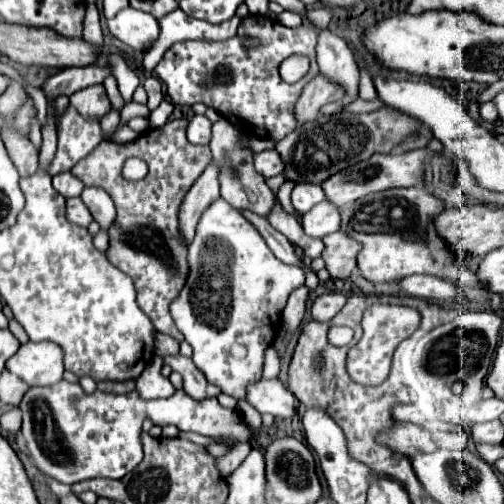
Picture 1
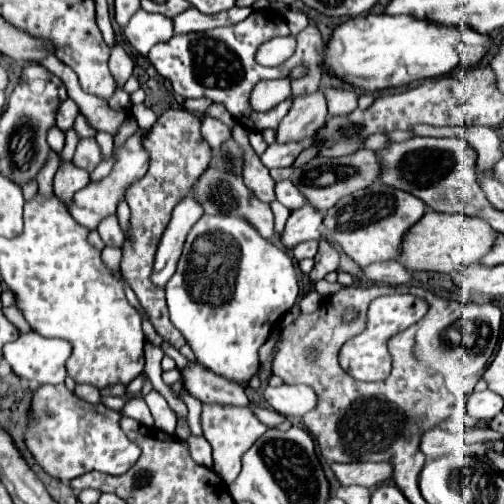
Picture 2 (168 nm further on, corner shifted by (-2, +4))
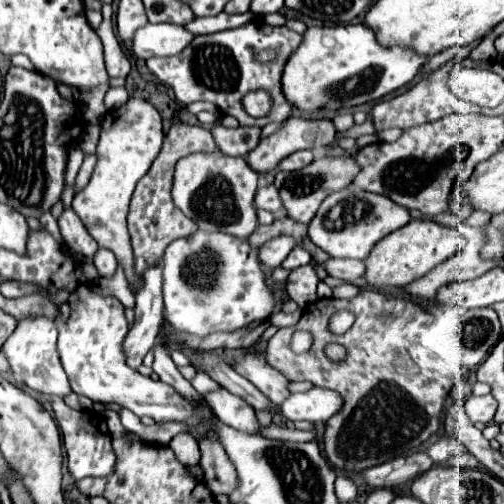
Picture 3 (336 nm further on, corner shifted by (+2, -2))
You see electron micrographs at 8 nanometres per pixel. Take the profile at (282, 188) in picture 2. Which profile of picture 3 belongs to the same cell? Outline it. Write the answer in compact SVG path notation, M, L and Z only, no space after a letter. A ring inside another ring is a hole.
M265 184L265 186L257 188L255 208L263 208L263 210L269 210L269 212L277 212L277 210L283 208L279 192L277 192L277 188L273 184Z

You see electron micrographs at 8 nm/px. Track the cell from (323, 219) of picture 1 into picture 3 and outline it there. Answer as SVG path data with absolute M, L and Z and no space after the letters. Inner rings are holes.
M279 236L269 240L259 248L259 262L267 268L277 268L285 260L285 256L295 248L295 240L291 236Z

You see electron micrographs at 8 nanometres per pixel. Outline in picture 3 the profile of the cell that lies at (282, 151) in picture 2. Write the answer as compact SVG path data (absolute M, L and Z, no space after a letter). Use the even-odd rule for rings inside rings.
M299 150L291 156L287 156L281 164L279 164L279 170L299 170L299 168L305 168L307 164L311 164L311 160L315 158L313 150Z

